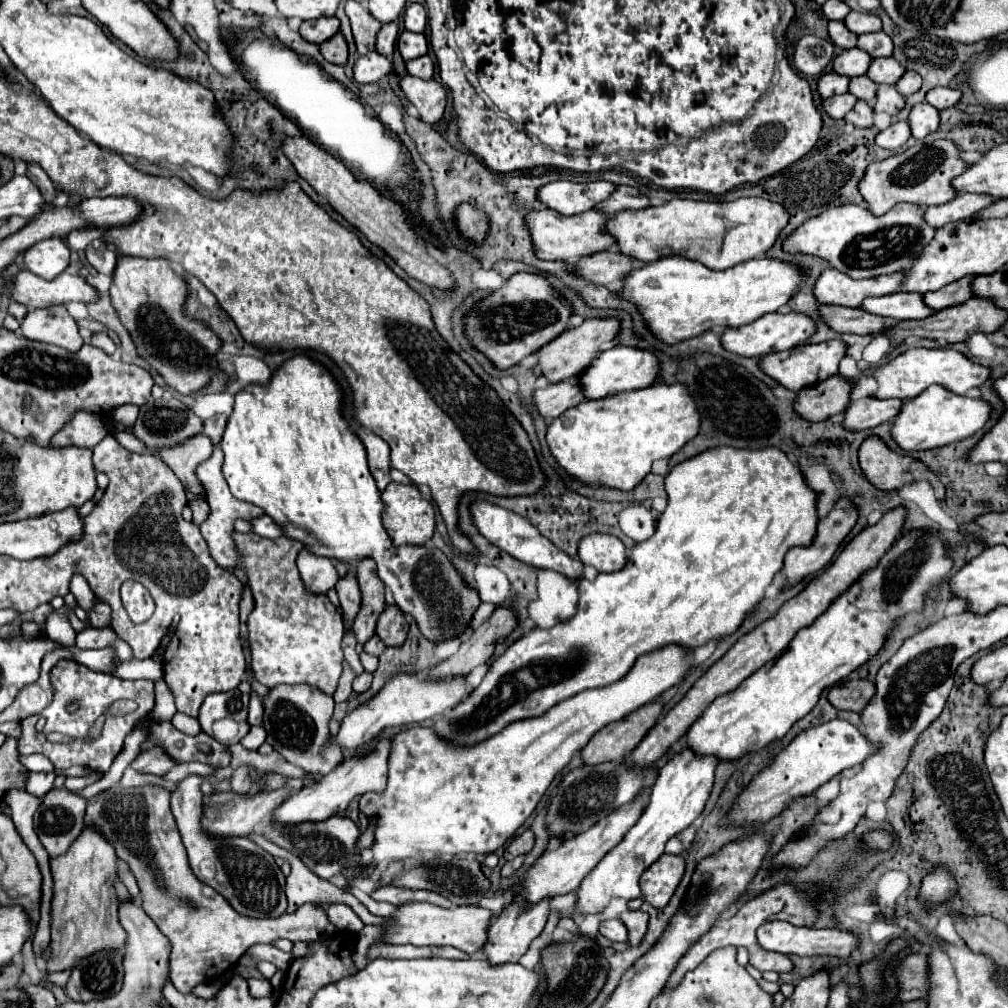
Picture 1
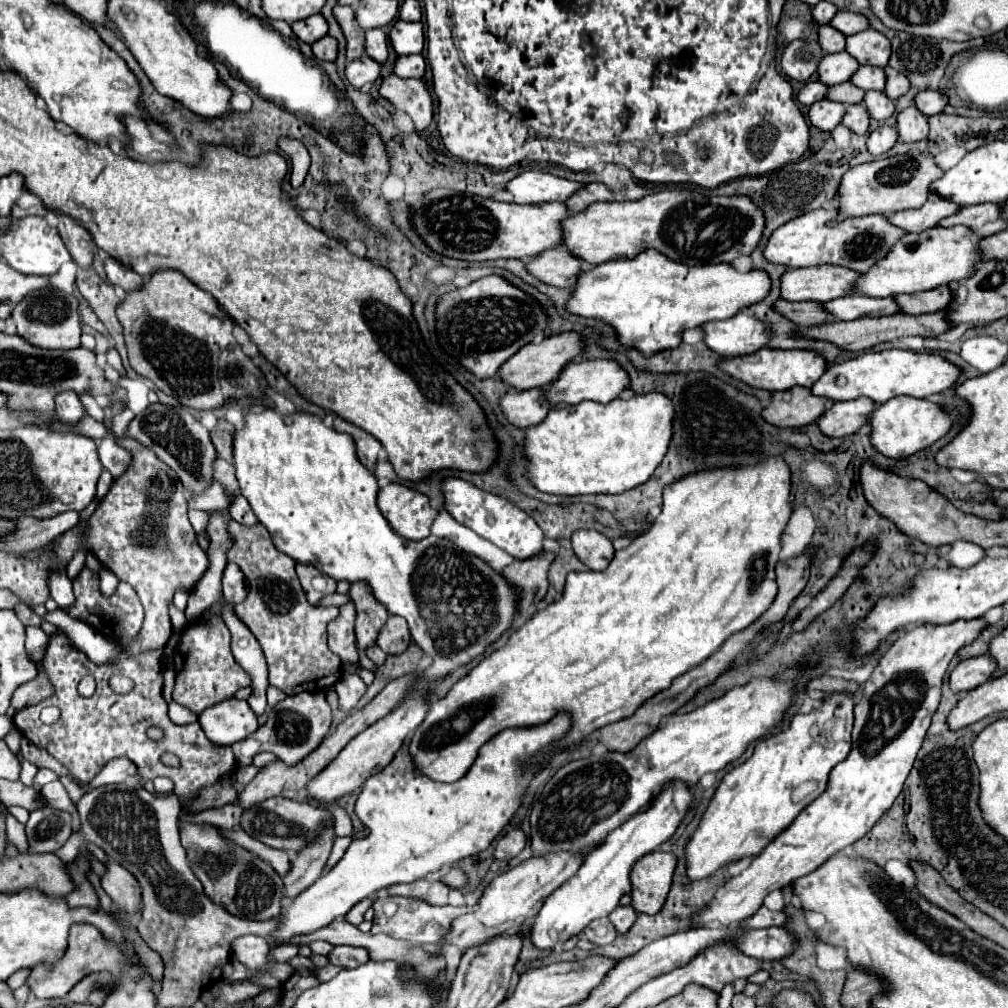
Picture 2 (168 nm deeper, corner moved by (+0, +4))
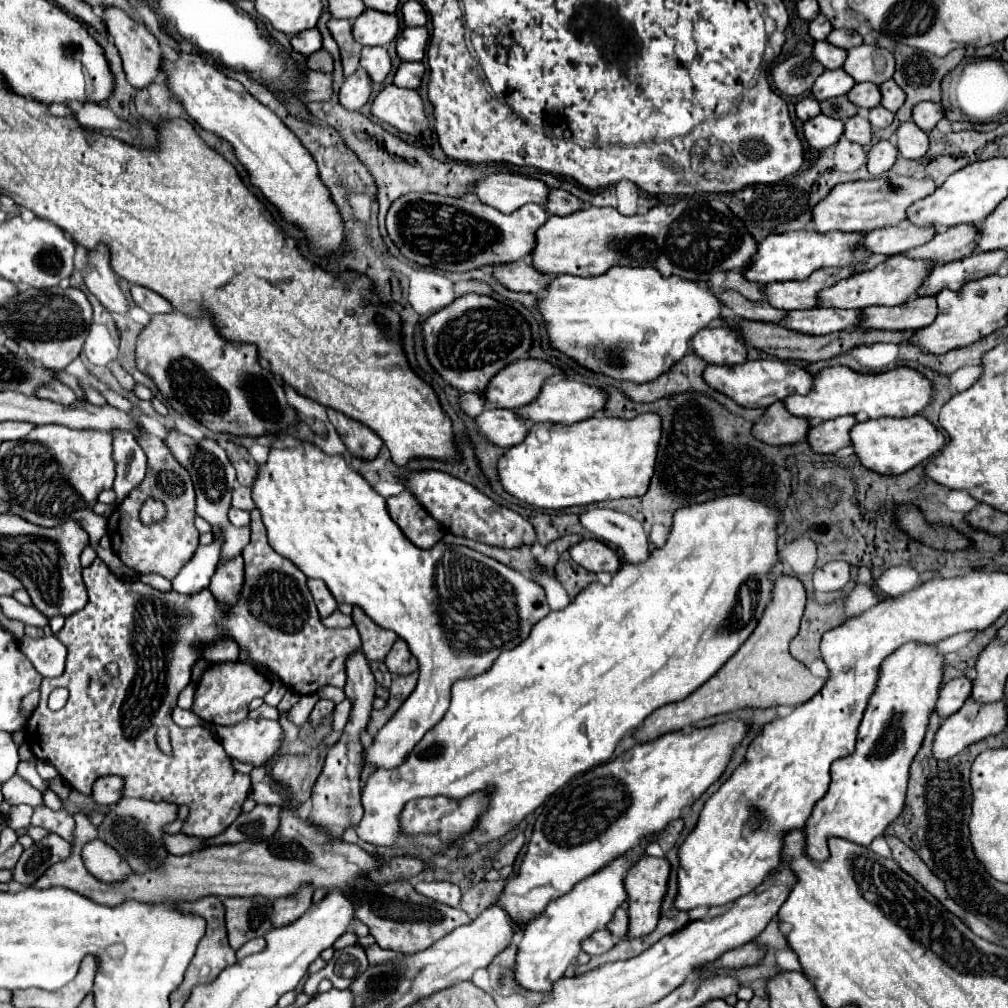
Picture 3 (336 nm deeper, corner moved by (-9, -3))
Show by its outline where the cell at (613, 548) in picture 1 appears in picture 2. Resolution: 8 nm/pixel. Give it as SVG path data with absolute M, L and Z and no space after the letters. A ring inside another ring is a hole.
M586 529L586 531L574 533L572 549L574 549L576 557L592 571L604 571L614 555L612 541L596 529Z

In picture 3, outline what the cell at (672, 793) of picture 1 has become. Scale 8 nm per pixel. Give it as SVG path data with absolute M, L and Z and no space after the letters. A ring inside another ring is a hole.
M643 846L627 856L613 860L603 870L577 884L569 894L553 900L543 916L537 916L529 926L525 926L515 960L515 980L521 988L541 994L551 992L553 982L563 978L569 964L573 964L573 960L581 952L579 942L589 938L595 930L605 928L607 922L613 918L613 912L621 906L621 902L627 900L623 876L631 868L633 860L641 854L641 850Z

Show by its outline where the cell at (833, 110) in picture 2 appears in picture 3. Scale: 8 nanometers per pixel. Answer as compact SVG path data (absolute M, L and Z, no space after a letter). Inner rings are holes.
M823 114L815 116L815 118L805 122L803 134L805 134L805 140L807 140L807 144L811 148L825 150L825 148L839 142L839 138L843 134L843 120L827 118Z

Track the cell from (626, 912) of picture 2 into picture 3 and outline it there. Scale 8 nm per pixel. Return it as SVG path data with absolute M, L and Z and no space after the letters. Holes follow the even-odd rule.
M617 908L615 910L615 916L611 918L611 924L607 924L607 930L617 936L617 938L625 938L627 936L627 926L629 926L629 920L627 920L627 912Z

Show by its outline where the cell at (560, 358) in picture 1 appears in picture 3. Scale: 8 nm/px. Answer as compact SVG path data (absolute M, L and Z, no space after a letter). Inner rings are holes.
M515 360L509 368L503 368L489 380L483 392L485 402L495 408L509 410L527 406L537 398L545 378L555 372L559 370L543 360Z

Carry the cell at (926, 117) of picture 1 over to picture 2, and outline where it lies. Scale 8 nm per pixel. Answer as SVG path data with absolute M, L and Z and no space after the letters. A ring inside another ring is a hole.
M908 107L898 115L898 135L902 141L920 141L928 137L928 117L924 113L918 113L918 107Z

